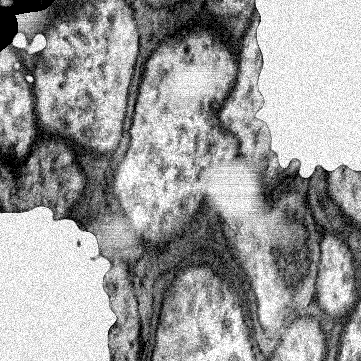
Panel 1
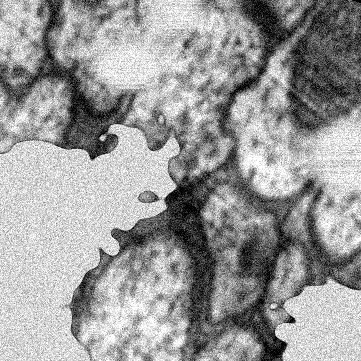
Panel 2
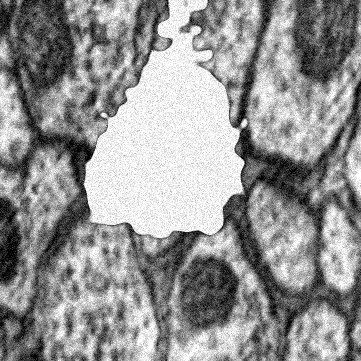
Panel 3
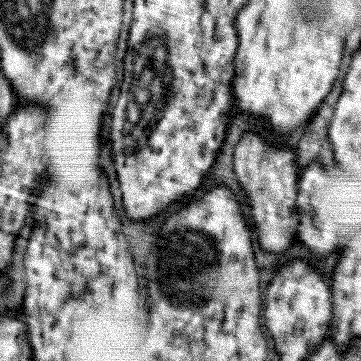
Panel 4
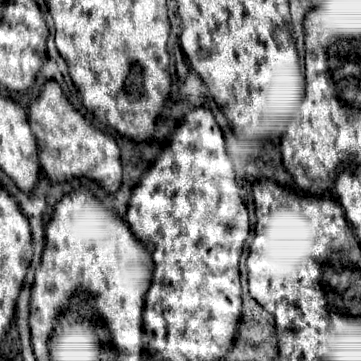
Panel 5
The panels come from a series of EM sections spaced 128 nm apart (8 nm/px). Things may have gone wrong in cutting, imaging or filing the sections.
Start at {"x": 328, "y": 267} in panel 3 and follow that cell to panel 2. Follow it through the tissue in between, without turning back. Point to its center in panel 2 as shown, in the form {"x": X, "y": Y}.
{"x": 290, "y": 278}

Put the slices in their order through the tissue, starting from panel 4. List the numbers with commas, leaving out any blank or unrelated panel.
4, 3, 5, 2, 1

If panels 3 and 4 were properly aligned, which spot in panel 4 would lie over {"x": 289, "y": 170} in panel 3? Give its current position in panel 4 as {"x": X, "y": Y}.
{"x": 274, "y": 145}

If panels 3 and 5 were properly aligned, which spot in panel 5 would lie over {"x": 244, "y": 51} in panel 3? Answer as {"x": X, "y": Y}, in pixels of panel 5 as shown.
{"x": 156, "y": 328}

